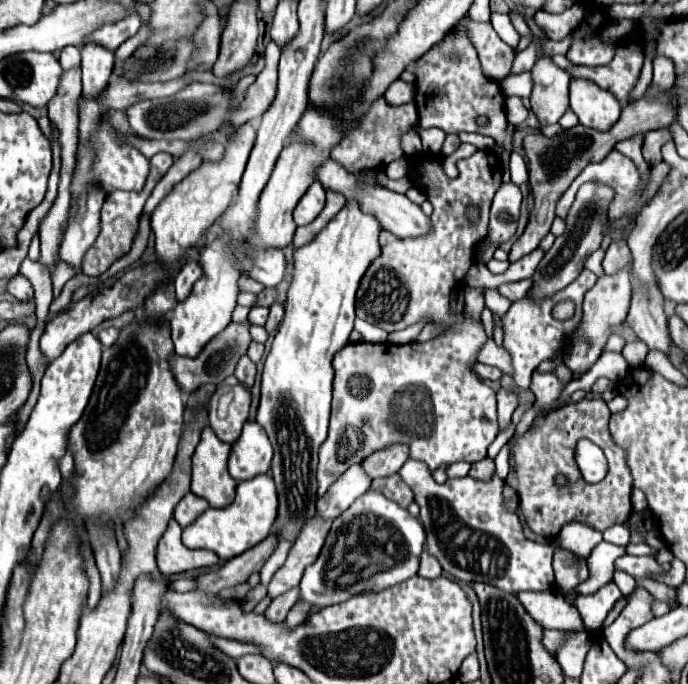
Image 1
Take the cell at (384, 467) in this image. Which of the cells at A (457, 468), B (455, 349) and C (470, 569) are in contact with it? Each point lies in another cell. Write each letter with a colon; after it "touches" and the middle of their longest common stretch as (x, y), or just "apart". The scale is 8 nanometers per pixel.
A: apart
B: touches (389, 445)
C: touches (403, 464)

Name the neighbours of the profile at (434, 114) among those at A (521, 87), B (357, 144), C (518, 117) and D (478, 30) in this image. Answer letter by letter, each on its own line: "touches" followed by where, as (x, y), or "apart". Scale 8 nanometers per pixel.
A: touches (502, 89)
B: touches (417, 112)
C: touches (505, 111)
D: touches (477, 54)

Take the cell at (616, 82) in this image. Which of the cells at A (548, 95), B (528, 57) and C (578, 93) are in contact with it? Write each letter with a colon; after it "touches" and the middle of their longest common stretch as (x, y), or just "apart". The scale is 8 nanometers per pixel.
A: touches (568, 72)
B: apart
C: touches (601, 89)

